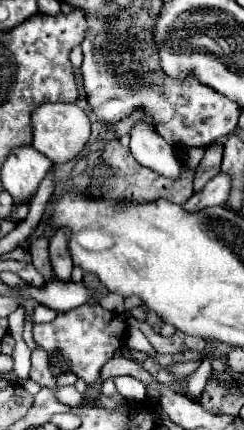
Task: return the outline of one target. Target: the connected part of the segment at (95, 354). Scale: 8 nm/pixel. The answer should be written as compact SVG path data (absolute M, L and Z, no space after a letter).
M93 308L93 312L63 312L57 314L57 318L49 324L35 324L33 326L33 338L37 346L45 348L49 352L49 358L53 350L61 350L67 360L67 370L83 378L87 384L95 382L99 378L101 366L123 346L123 334L125 334L127 322L121 314L107 312L105 308Z

